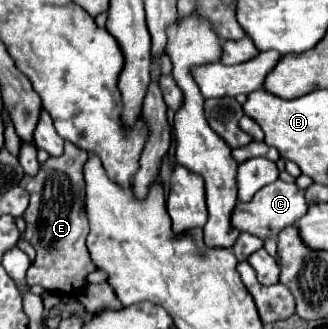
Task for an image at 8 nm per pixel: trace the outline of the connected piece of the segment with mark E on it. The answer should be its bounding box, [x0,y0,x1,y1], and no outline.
[20,143,96,295]

